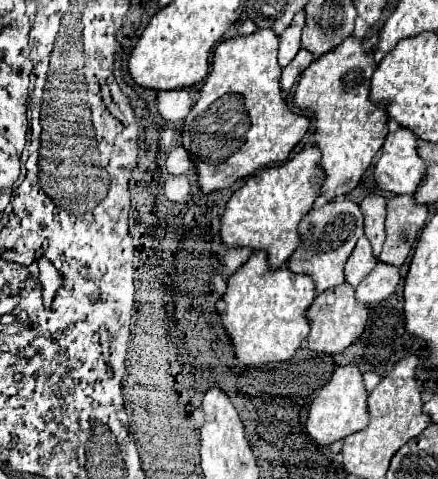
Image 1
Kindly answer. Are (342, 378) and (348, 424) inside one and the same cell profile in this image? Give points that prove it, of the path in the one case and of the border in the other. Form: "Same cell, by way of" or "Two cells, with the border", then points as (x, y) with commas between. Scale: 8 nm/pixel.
Same cell, by way of (352, 424)

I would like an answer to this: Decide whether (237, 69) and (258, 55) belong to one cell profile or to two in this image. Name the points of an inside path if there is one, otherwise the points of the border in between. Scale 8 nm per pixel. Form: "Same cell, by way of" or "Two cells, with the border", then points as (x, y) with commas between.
Same cell, by way of (252, 71)

